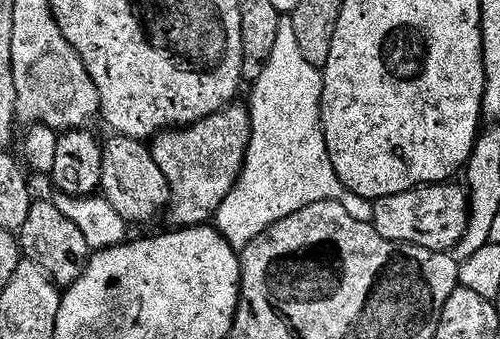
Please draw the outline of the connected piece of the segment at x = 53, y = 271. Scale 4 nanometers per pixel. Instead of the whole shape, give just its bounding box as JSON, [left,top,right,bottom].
[17,200,91,289]

